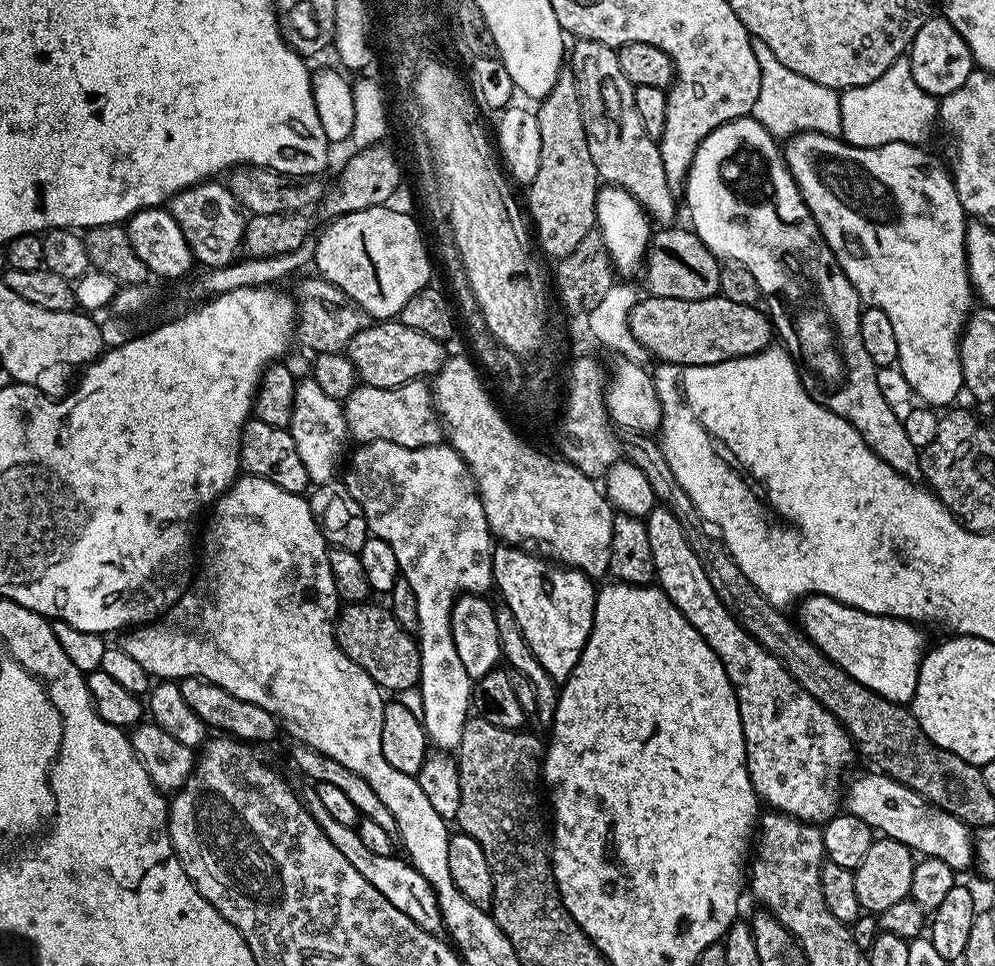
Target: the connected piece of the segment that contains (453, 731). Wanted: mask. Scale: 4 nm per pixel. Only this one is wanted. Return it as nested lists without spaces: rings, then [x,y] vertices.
[[[375,440],[369,444],[360,444],[357,452],[346,464],[348,477],[346,483],[350,494],[362,506],[366,514],[368,531],[382,538],[398,558],[402,579],[414,590],[414,602],[417,603],[417,624],[420,646],[420,683],[422,694],[422,719],[424,733],[429,741],[440,750],[456,750],[460,747],[462,730],[470,719],[472,708],[472,685],[466,666],[458,658],[452,637],[452,608],[456,599],[465,594],[484,594],[493,587],[492,553],[494,537],[488,529],[486,514],[482,510],[480,493],[470,479],[470,473],[464,459],[452,449],[451,444],[441,442],[425,448],[398,446],[394,442]]]

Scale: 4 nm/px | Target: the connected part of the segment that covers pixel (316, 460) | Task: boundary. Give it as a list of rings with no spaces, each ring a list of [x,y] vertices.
[[[314,378],[297,380],[290,431],[294,446],[298,446],[298,455],[302,457],[302,466],[306,466],[309,481],[313,485],[329,484],[337,475],[336,471],[339,468],[341,471],[342,461],[345,459],[344,447],[350,444],[343,403],[330,398]]]

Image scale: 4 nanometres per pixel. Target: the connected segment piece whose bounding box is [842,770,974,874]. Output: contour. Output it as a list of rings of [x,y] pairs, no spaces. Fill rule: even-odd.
[[[868,771],[872,772],[858,777],[849,788],[847,785],[843,793],[842,804],[847,815],[862,818],[862,822],[871,826],[873,833],[902,842],[921,857],[933,856],[946,862],[946,866],[950,866],[957,874],[963,874],[967,868],[973,867],[974,836],[969,825],[963,824],[954,814],[934,806],[922,798],[922,794],[885,776],[883,772]]]

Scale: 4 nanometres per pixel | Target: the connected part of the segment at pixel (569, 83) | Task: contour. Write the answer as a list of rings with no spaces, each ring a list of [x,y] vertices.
[[[561,71],[558,82],[554,82],[550,94],[539,101],[535,113],[538,118],[538,131],[542,137],[542,158],[538,161],[538,175],[526,188],[528,192],[526,212],[530,220],[532,215],[534,236],[535,239],[536,236],[540,239],[541,250],[548,256],[559,258],[578,250],[586,234],[590,234],[597,227],[596,196],[602,187],[600,175],[594,166],[594,158],[590,158],[590,146],[586,142],[586,126],[582,122],[582,102],[578,98],[578,86],[574,82],[572,71]]]

